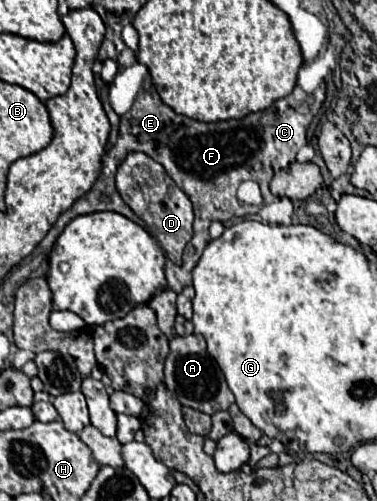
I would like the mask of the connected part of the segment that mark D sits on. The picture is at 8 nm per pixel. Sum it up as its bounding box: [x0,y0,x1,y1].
[116,152,194,264]

